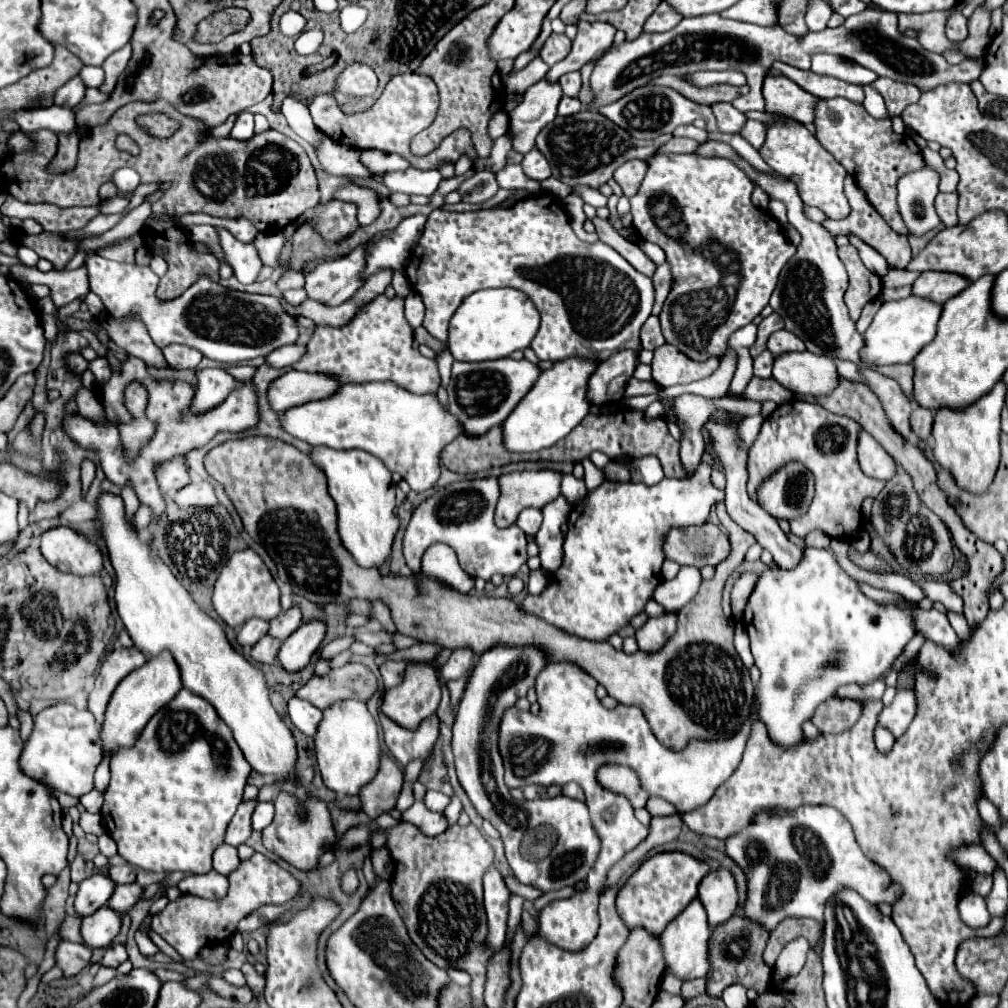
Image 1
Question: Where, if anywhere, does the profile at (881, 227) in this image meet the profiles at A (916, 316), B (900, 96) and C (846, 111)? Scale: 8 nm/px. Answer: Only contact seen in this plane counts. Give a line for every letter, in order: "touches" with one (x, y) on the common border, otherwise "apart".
A: apart
B: apart
C: touches (873, 207)

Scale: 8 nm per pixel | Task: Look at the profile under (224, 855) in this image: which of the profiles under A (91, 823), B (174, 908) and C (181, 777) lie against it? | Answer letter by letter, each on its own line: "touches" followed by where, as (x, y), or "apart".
A: apart
B: touches (234, 869)
C: touches (213, 854)

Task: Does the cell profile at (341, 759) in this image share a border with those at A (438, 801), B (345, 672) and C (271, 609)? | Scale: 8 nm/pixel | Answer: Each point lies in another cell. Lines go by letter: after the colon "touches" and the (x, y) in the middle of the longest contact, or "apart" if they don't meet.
A: apart
B: touches (343, 700)
C: apart

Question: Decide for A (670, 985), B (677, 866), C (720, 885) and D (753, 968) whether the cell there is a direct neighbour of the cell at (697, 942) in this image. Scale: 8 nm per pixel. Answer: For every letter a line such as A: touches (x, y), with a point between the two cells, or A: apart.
A: touches (675, 974)
B: touches (677, 915)
C: touches (705, 911)
D: touches (708, 953)

